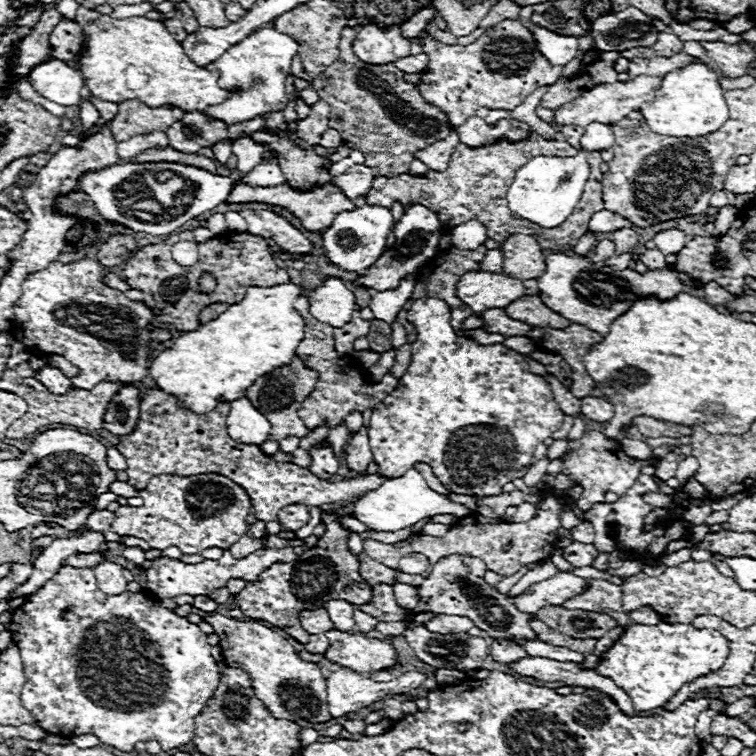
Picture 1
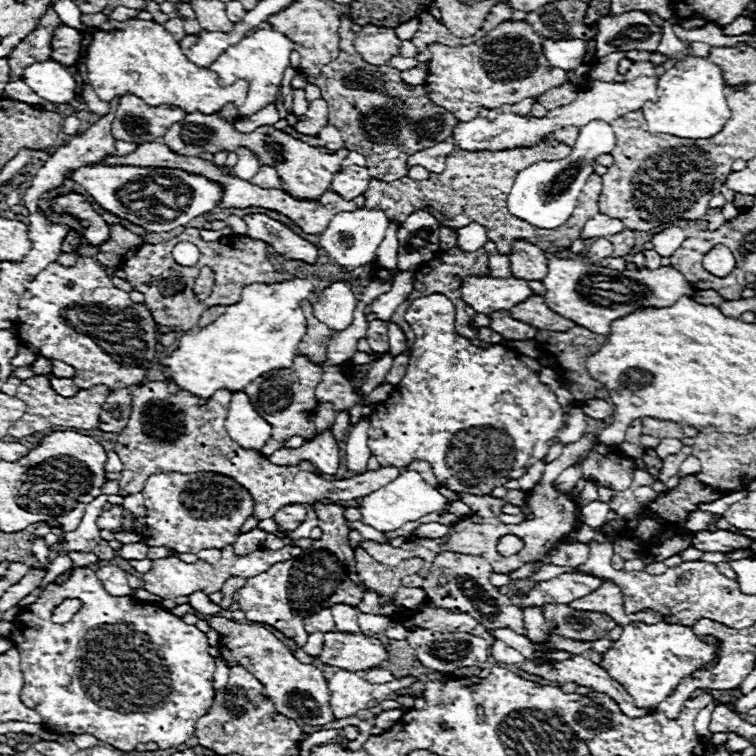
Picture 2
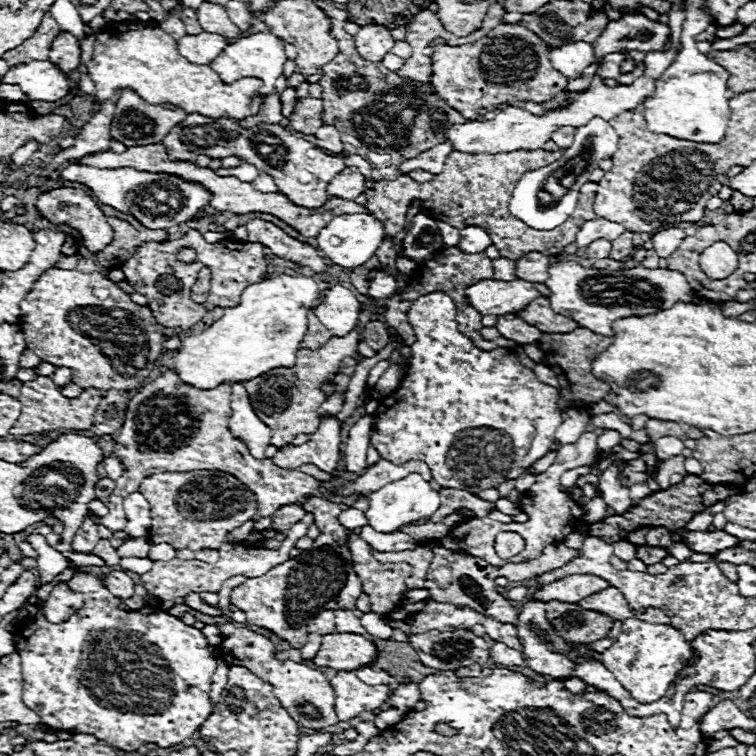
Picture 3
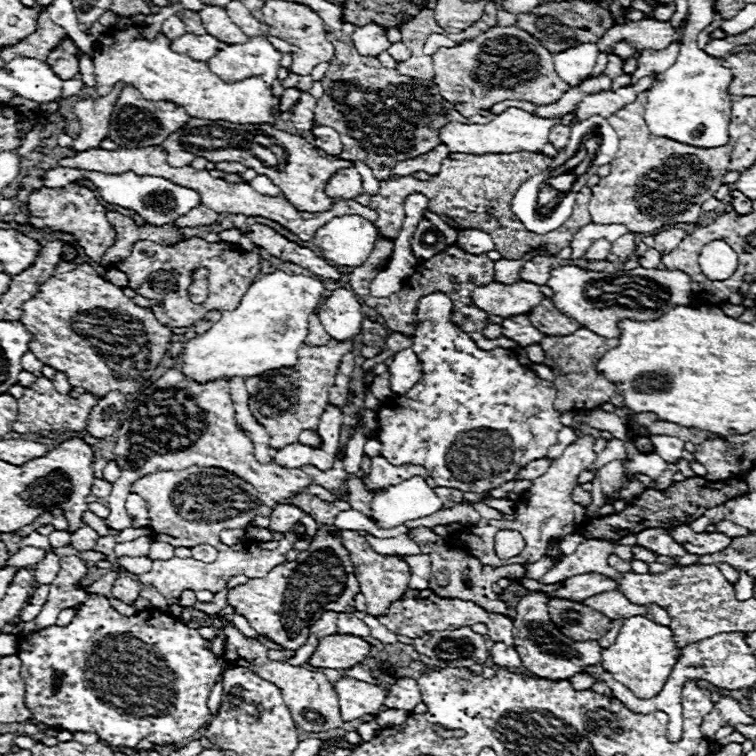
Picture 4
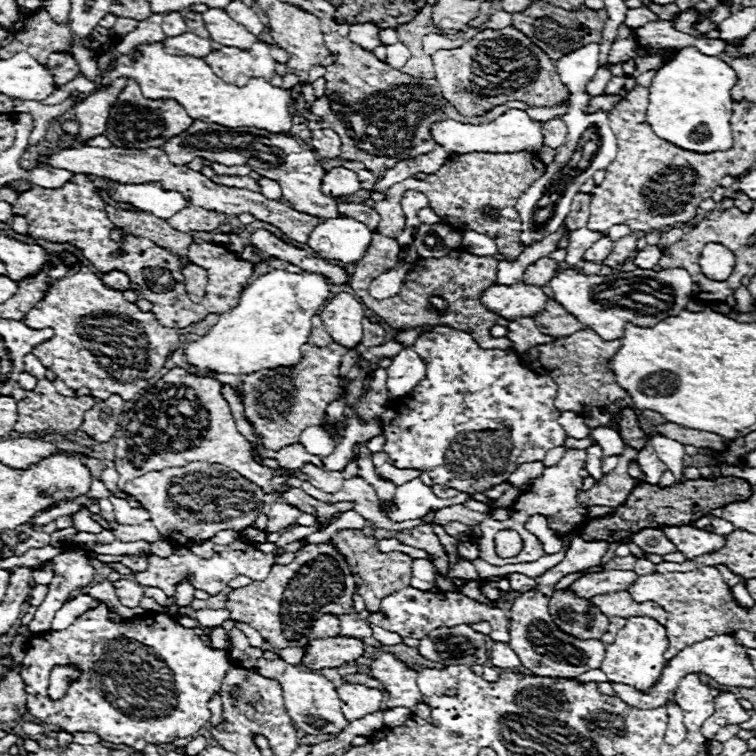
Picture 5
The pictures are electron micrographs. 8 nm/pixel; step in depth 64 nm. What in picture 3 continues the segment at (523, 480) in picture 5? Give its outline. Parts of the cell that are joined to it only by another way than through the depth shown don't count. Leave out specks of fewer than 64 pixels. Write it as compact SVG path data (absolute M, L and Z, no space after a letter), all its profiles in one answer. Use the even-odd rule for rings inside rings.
M548 452L544 458L540 458L538 462L534 462L534 464L528 468L528 472L530 472L530 474L540 474L540 472L544 472L554 460L556 460L556 452Z

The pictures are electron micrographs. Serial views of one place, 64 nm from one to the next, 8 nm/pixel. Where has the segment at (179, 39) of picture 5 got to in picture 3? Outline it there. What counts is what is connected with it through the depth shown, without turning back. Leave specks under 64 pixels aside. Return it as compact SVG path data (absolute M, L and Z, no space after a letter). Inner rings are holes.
M202 32L198 36L182 36L178 42L178 52L184 58L190 58L190 62L198 62L198 64L210 64L222 50L224 46L230 44L230 40L224 40L218 34L210 34L210 32Z

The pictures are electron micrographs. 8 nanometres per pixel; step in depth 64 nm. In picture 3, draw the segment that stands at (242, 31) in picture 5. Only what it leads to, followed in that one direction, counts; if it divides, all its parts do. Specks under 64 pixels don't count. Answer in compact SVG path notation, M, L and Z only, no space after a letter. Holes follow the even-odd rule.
M202 2L202 6L196 10L196 14L198 14L198 22L200 22L202 30L212 32L212 34L222 34L224 38L230 38L230 40L240 38L240 30L230 22L224 6Z

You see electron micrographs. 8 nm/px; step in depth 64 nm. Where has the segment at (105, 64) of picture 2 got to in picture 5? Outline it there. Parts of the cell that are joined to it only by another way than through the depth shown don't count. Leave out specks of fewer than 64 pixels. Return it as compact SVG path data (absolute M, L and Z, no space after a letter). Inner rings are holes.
M162 42L136 46L142 52L140 60L134 62L132 54L118 56L116 70L110 72L110 78L134 78L140 84L140 90L146 98L152 100L176 100L186 108L190 118L202 122L214 122L220 126L240 128L254 126L260 130L268 130L270 134L290 134L292 116L290 110L296 106L290 90L272 86L264 78L250 78L244 88L222 82L212 68L194 56L170 56L164 52Z

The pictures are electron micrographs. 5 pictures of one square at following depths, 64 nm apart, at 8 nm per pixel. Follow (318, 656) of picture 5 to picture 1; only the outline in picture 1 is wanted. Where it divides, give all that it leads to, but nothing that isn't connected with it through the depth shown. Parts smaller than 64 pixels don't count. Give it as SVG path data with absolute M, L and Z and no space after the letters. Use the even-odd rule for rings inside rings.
M330 630L326 636L330 640L326 660L354 672L376 672L396 664L396 652L388 642L340 630Z

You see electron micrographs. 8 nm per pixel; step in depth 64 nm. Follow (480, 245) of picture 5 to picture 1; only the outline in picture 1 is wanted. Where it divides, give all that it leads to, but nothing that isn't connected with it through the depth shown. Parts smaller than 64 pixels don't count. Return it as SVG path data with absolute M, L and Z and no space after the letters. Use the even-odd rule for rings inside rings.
M470 220L466 224L454 226L452 230L448 230L452 244L460 250L474 250L480 244L484 244L486 236L486 226L482 226L478 220Z

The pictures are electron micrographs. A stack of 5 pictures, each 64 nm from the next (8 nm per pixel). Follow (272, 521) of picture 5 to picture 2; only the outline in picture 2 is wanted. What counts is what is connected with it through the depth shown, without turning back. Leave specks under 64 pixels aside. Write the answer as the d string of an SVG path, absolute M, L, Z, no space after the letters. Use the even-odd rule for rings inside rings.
M302 504L284 506L282 510L278 510L278 514L274 514L274 522L286 532L294 530L304 518L306 518L306 506L302 506Z

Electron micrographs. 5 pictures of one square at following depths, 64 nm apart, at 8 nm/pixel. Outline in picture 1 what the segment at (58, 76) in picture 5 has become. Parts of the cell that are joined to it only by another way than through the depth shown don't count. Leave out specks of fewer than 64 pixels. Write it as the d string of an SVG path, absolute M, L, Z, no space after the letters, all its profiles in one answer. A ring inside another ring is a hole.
M62 20L54 32L50 34L50 46L52 46L52 56L62 60L62 62L68 62L68 60L74 60L78 50L82 48L82 38L84 38L84 32L82 28L72 22L72 20Z

